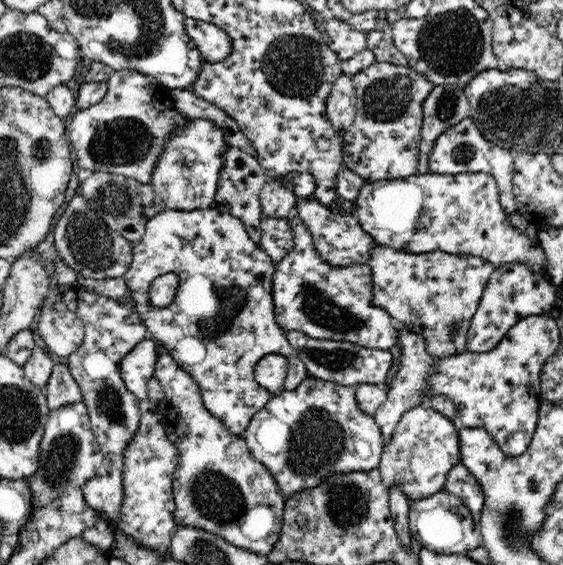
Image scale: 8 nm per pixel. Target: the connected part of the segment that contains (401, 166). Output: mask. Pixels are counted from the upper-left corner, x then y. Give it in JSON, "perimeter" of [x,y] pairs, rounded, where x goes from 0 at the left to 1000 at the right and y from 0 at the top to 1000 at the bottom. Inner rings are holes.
{"perimeter":[[[664,110],[623,135],[632,161],[631,211],[609,241],[609,290],[652,322],[718,317],[741,308],[750,182],[773,154],[726,115]]]}

